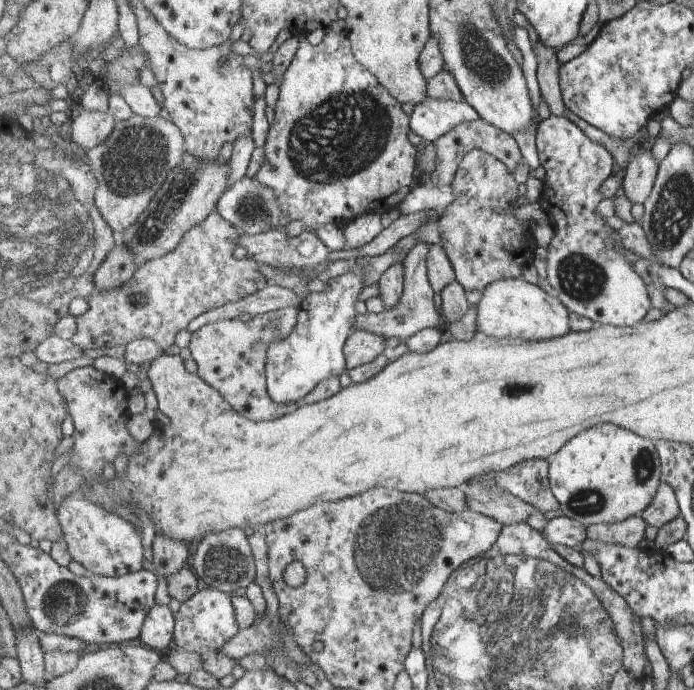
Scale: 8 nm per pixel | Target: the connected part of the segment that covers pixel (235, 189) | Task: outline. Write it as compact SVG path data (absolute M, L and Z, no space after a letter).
M245 175L241 180L232 184L229 190L219 199L217 209L221 216L230 222L243 235L263 234L264 232L281 227L282 208L276 192L265 183L258 181L255 175Z

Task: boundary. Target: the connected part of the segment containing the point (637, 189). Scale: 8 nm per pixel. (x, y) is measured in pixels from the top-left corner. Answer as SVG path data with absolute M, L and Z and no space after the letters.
M636 148L624 171L623 187L632 203L644 205L654 189L660 164L651 151Z

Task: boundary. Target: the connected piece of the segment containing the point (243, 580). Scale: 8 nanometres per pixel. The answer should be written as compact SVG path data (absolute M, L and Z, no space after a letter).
M232 528L223 532L211 533L201 542L194 545L190 565L196 575L201 578L209 587L219 589L225 593L233 593L236 589L247 589L255 582L257 568L253 550L249 546L247 534L243 529Z

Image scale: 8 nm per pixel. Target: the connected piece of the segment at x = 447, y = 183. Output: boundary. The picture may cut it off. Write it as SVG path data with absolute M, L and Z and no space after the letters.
M483 119L458 124L451 132L441 136L441 138L436 141L436 145L438 146L436 169L432 174L430 185L437 186L442 190L451 188L451 184L453 184L457 171L460 168L461 161L464 160L465 155L469 151L473 151L475 148L481 149L501 159L501 162L504 162L510 171L515 170L517 164L524 161L521 160L523 156L521 156L521 150L519 150L517 140L508 132L497 128L494 124L484 121Z

